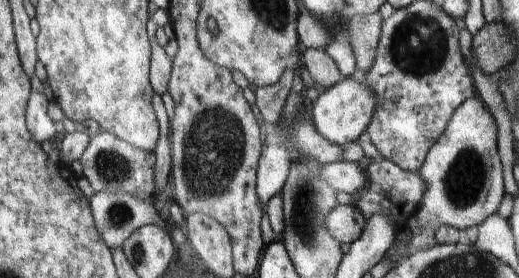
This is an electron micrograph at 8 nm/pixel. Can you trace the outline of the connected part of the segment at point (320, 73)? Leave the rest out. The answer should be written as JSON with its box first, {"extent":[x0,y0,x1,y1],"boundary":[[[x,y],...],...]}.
{"extent":[304,48,345,89],"boundary":[[[306,48],[304,66],[308,69],[312,80],[326,89],[345,78],[341,70],[338,70],[334,60],[326,54],[324,48]]]}

